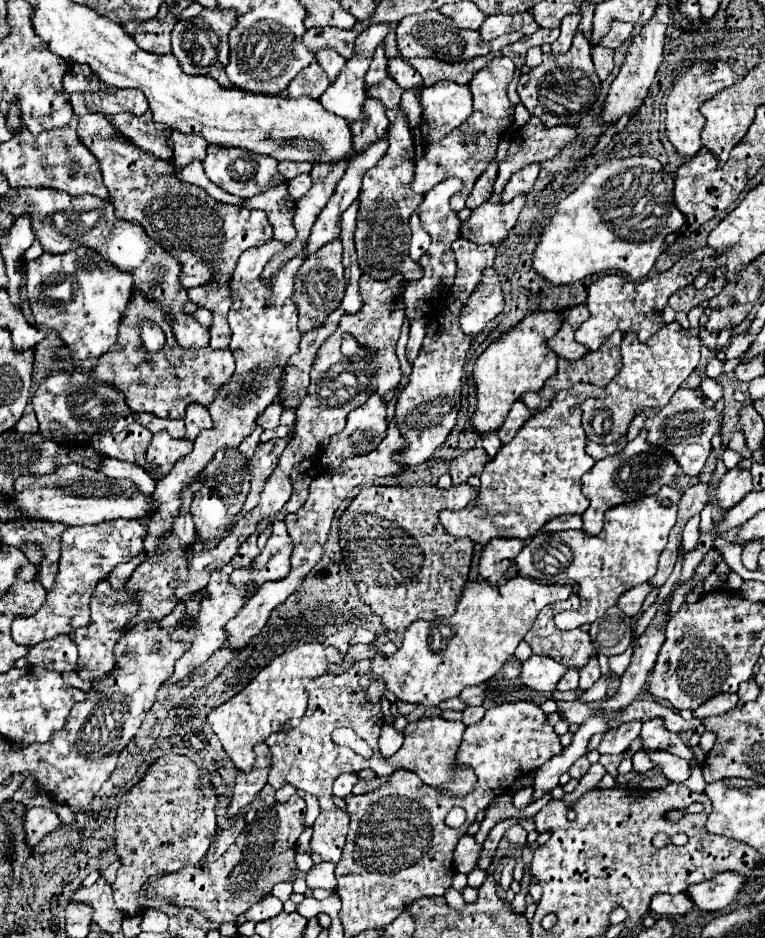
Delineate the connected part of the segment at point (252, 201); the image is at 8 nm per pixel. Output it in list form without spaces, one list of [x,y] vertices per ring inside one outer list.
[[[282,182],[280,186],[268,190],[268,192],[262,192],[254,198],[248,198],[244,200],[244,206],[246,208],[258,208],[258,210],[264,210],[272,228],[274,228],[274,238],[284,242],[284,244],[290,244],[294,238],[296,238],[296,230],[294,230],[294,224],[292,224],[292,218],[294,218],[294,200],[292,196],[288,194],[288,184]]]

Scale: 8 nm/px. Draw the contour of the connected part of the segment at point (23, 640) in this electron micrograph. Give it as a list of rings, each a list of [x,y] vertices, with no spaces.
[[[106,520],[94,526],[66,526],[60,544],[60,562],[54,586],[46,594],[46,602],[32,616],[16,616],[12,622],[12,640],[22,646],[34,646],[58,634],[70,634],[74,628],[90,620],[90,596],[100,580],[120,564],[128,562],[142,550],[146,526],[140,520]]]

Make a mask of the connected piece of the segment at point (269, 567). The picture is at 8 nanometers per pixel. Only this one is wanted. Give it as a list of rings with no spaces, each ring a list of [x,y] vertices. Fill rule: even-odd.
[[[274,524],[274,532],[262,550],[258,558],[250,566],[236,568],[232,572],[230,584],[234,588],[244,588],[246,596],[244,602],[248,602],[256,590],[268,582],[268,580],[282,580],[290,572],[290,558],[294,552],[294,542],[286,530],[282,530],[282,524]]]

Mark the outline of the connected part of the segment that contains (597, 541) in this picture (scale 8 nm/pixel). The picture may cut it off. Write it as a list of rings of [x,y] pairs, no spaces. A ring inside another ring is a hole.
[[[664,486],[658,496],[644,496],[640,500],[614,506],[606,512],[604,530],[598,536],[586,536],[582,530],[566,530],[566,550],[572,548],[572,564],[564,568],[564,584],[578,584],[582,604],[578,612],[572,612],[572,622],[558,622],[558,628],[570,630],[586,622],[592,624],[616,604],[620,594],[648,582],[656,574],[658,558],[666,548],[668,532],[676,522],[676,504],[680,496],[680,490]]]

